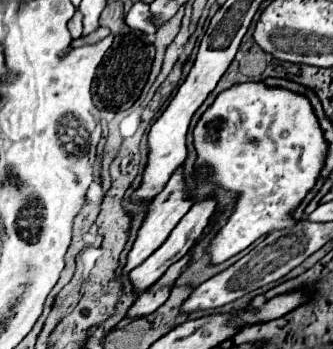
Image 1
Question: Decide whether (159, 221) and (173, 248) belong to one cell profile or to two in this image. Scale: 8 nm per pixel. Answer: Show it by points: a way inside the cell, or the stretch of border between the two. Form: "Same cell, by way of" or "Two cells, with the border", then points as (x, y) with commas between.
Two cells, with the border (138, 266), (150, 257), (162, 243), (166, 242), (170, 233), (172, 233), (172, 229), (178, 226), (180, 219), (188, 213), (193, 205)

